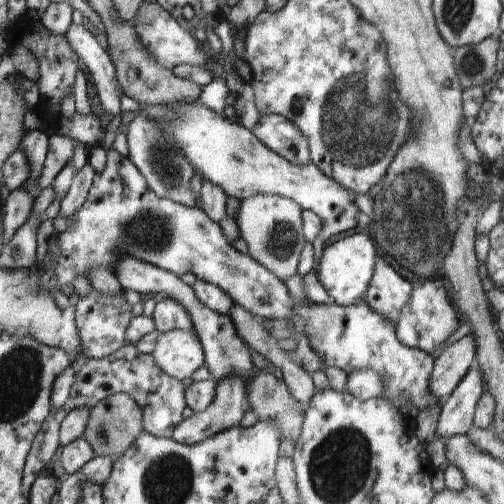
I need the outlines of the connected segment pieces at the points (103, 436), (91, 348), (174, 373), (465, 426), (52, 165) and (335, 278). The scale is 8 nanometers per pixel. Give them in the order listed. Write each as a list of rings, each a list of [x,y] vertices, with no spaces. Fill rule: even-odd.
[[[113,394],[90,409],[90,421],[83,438],[88,442],[95,456],[108,456],[114,462],[145,432],[144,416],[145,412],[130,394]]]
[[[92,290],[90,294],[86,294],[86,297],[80,298],[75,306],[76,324],[81,338],[80,354],[86,359],[102,359],[127,345],[126,328],[133,320],[131,308],[123,292],[114,296],[108,294],[104,296],[102,292]]]
[[[193,330],[160,333],[154,346],[154,362],[168,376],[177,380],[191,377],[205,365],[204,348]]]
[[[472,364],[468,374],[460,380],[456,390],[443,401],[442,412],[436,425],[436,438],[467,435],[474,424],[476,406],[486,391],[478,364]]]
[[[60,134],[52,135],[45,169],[42,175],[38,176],[38,188],[42,190],[51,186],[56,176],[66,167],[66,164],[70,164],[73,160],[74,154],[74,141]]]
[[[358,230],[324,248],[322,258],[318,262],[317,279],[330,299],[335,299],[336,304],[346,307],[366,302],[366,290],[370,288],[370,280],[374,276],[378,260],[375,247],[367,231]]]

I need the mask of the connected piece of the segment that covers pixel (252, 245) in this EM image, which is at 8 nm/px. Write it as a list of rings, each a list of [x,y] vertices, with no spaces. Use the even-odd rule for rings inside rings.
[[[256,194],[241,201],[235,218],[240,231],[239,237],[248,246],[248,255],[262,264],[282,282],[297,274],[300,256],[306,244],[302,229],[302,208],[281,195]]]

